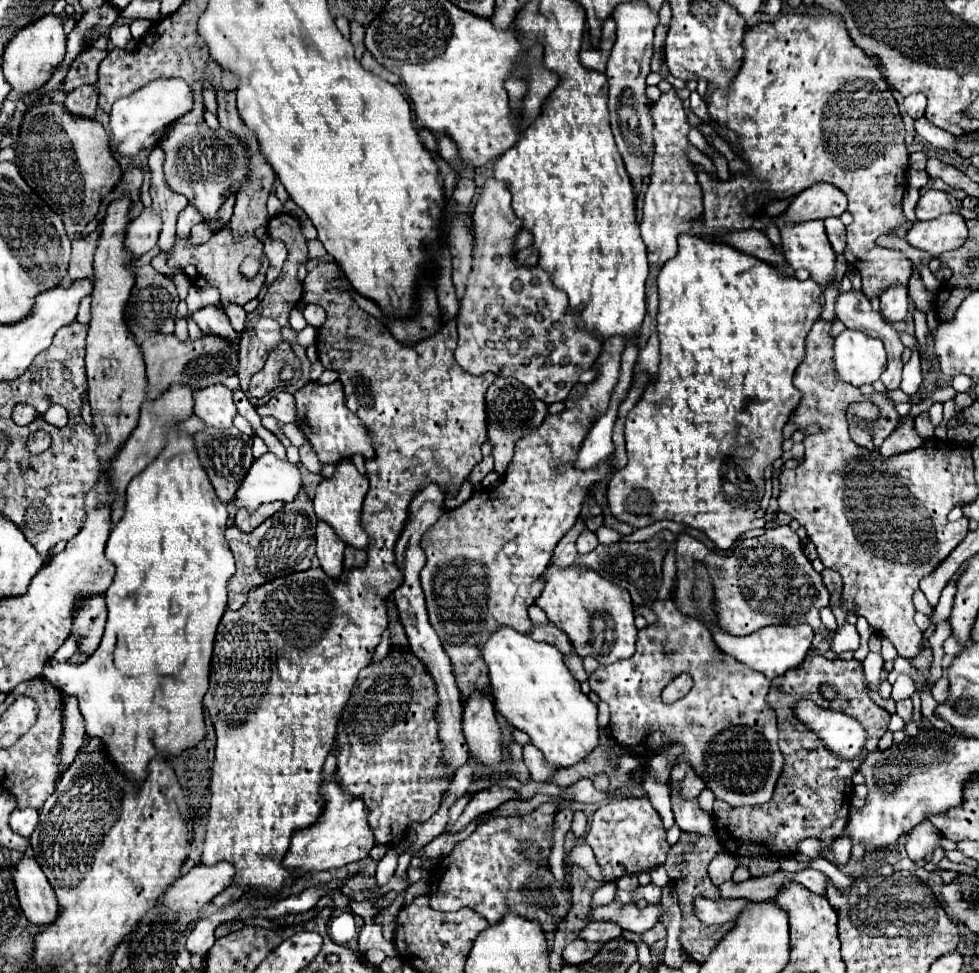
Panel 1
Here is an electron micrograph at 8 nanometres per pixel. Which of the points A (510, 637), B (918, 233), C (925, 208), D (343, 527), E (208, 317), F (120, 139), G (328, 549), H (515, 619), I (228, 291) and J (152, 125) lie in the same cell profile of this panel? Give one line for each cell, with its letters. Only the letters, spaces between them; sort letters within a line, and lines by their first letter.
A
B
C
D
E
F J
G
H
I

